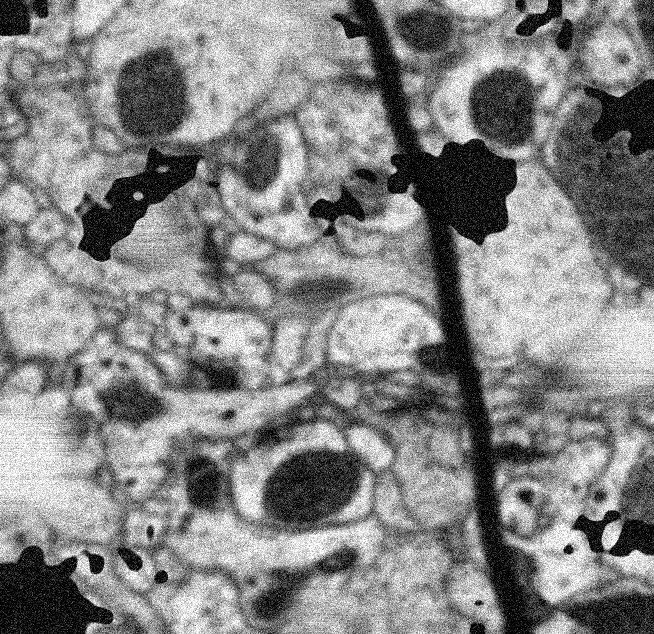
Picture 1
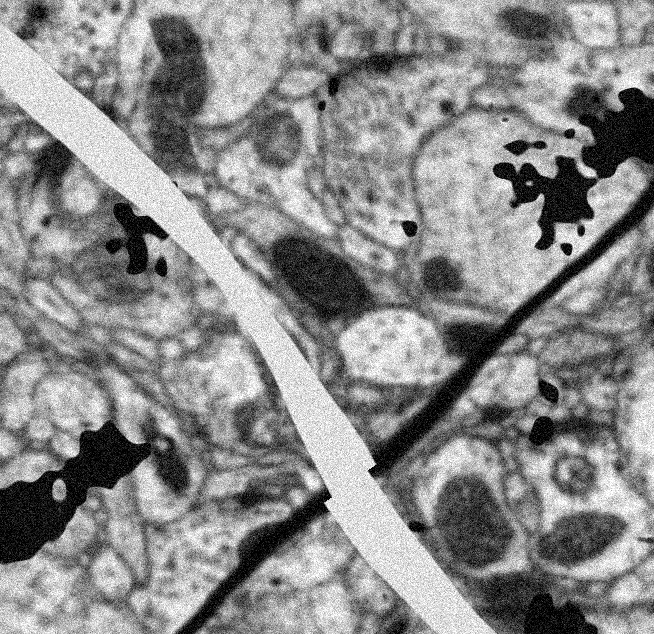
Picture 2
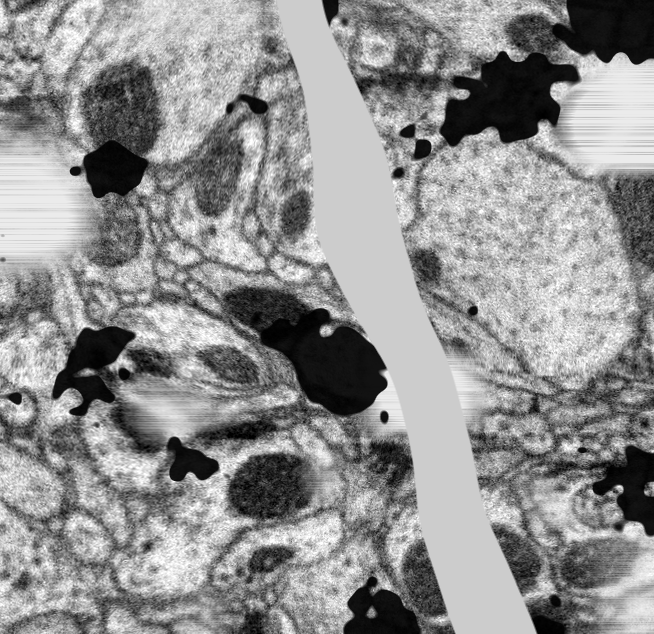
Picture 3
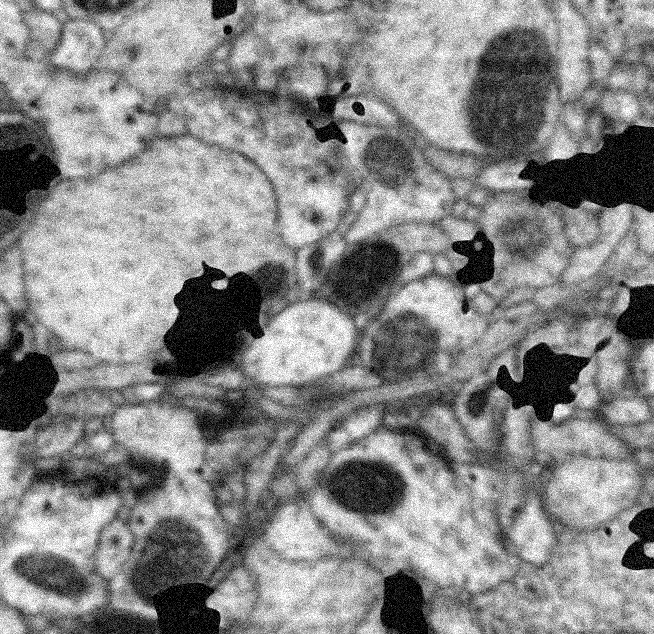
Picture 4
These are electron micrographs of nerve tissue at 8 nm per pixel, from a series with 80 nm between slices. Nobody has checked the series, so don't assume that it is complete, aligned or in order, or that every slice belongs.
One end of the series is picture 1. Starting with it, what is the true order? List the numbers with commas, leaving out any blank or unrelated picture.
1, 3, 2, 4

